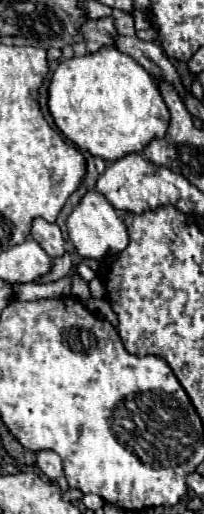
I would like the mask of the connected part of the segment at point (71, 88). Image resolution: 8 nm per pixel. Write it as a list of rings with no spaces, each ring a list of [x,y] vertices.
[[[118,49],[62,61],[50,81],[48,107],[58,129],[74,145],[110,163],[130,153],[142,153],[150,141],[162,139],[170,125],[158,83]]]

